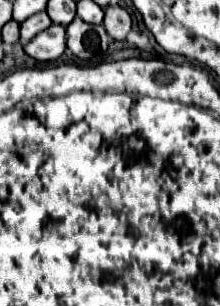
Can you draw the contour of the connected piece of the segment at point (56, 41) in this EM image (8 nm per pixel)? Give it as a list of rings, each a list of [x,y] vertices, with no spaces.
[[[50,25],[24,45],[24,51],[36,61],[54,61],[64,53],[64,49],[66,49],[66,37],[62,25]]]

